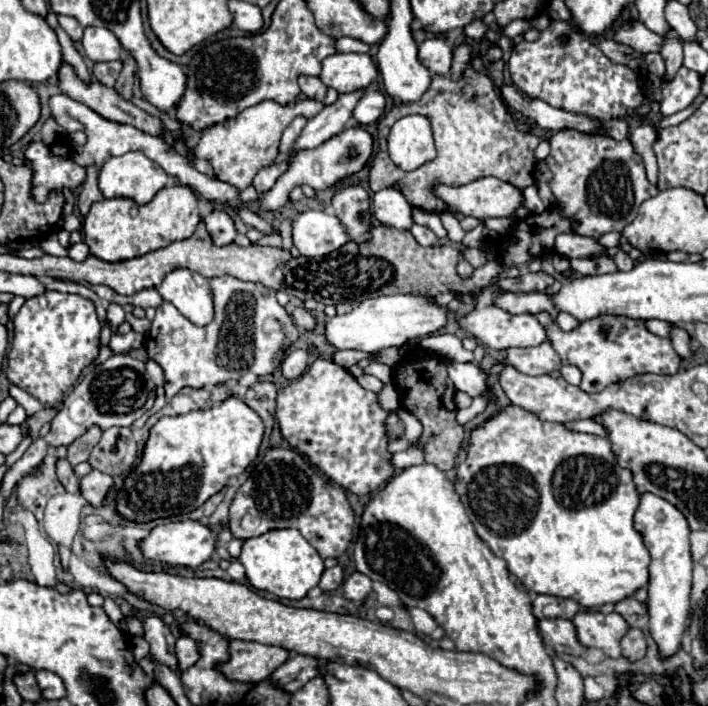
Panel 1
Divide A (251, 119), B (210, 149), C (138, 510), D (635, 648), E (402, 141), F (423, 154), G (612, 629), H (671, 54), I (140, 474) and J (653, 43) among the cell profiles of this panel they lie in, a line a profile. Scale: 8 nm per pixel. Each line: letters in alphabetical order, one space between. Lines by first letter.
A B
C I
D
E F
G
H
J

